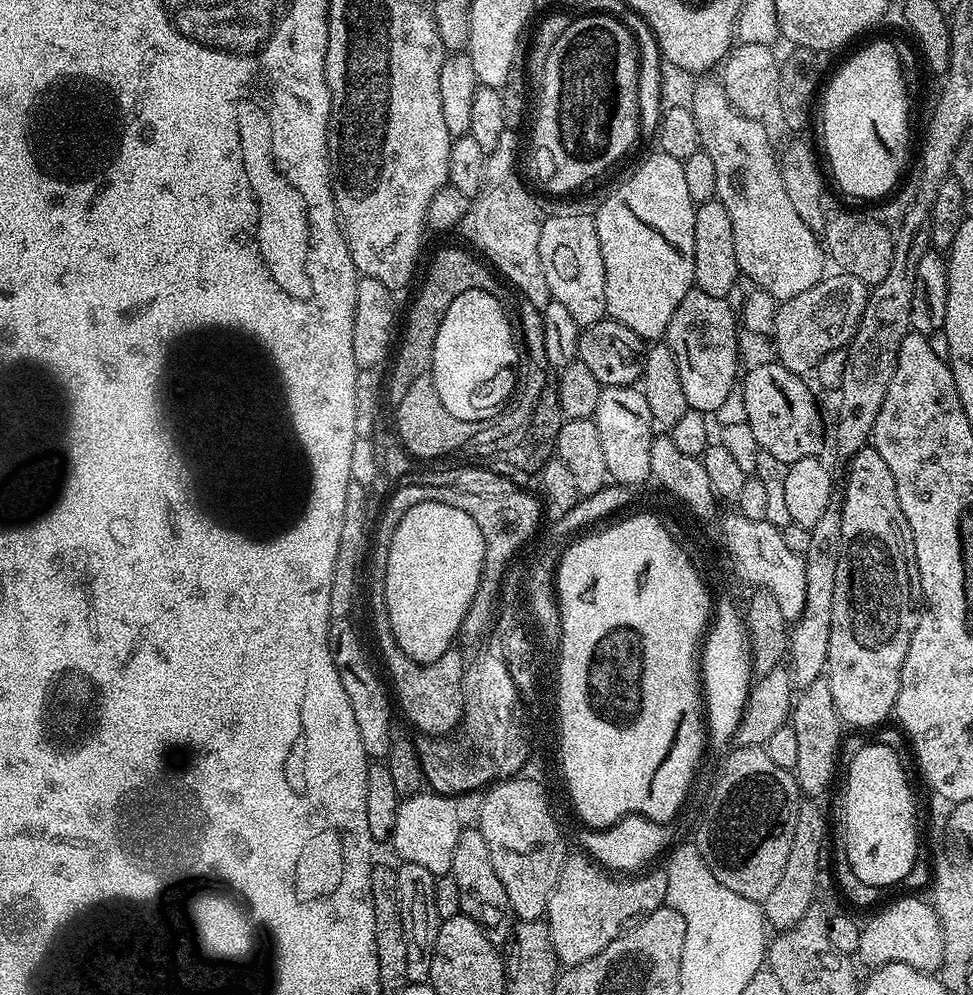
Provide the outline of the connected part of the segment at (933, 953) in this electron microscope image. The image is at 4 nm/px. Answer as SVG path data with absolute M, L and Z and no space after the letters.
M908 894L905 900L896 900L889 908L881 910L877 916L872 916L860 929L860 950L859 959L864 959L868 966L880 968L883 964L902 962L906 966L914 966L923 972L935 973L943 962L943 932L939 918L933 905L926 899L915 900L915 895Z

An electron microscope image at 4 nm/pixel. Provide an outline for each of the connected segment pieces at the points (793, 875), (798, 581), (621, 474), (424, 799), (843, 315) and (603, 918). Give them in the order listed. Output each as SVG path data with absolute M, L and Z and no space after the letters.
M801 803L798 818L794 822L794 842L790 842L790 855L782 870L782 878L774 886L770 898L762 901L764 918L773 929L787 930L792 928L813 907L812 895L818 892L818 845L826 839L824 833L824 812L819 803Z
M745 516L727 519L728 540L740 562L740 568L751 577L751 585L774 594L782 618L790 622L800 619L806 606L806 560L803 555L786 546L783 531L771 524L771 519L751 520Z
M625 386L622 388L605 387L598 398L594 417L598 438L602 442L602 454L606 454L606 466L609 477L621 485L633 486L640 484L650 476L650 446L654 439L654 421L650 414L650 406L646 406L646 398L640 393L639 387Z
M421 790L400 801L398 818L394 822L390 847L403 863L426 866L436 877L447 876L452 871L454 846L458 846L458 834L462 827L460 808L450 796L442 796L431 790Z
M839 270L833 273L833 276L832 273L825 275L823 280L810 286L810 290L794 294L794 298L783 301L777 307L770 341L776 347L775 359L795 376L807 377L815 373L818 362L822 362L826 354L847 346L858 330L862 310L866 310L869 285L854 278L854 274Z
M569 855L565 859L562 874L558 874L558 886L554 886L554 894L550 894L546 913L550 942L554 942L554 954L560 960L561 965L581 964L594 958L594 954L602 954L602 950L606 946L610 946L610 942L614 942L614 938L626 934L631 928L638 927L646 917L654 914L654 910L665 907L668 899L667 871L647 872L633 875L631 877L632 884L627 884L624 881L627 879L609 874L601 865L589 859L587 855Z

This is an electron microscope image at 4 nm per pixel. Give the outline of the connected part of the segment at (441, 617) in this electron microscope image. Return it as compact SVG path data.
M418 502L398 522L386 560L385 602L398 646L414 662L433 663L453 647L483 574L484 544L474 518L458 506Z

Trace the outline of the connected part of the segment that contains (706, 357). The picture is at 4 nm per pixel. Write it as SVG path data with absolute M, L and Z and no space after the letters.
M693 287L686 294L686 298L682 298L682 302L678 302L678 310L674 310L674 318L670 318L670 326L666 333L666 343L672 349L674 358L678 358L678 375L682 377L682 390L686 394L686 402L689 409L694 412L702 412L705 414L715 414L722 402L730 396L732 388L737 387L738 372L736 376L736 367L740 364L740 340L736 337L736 330L738 331L738 316L732 308L728 305L729 301L725 298L714 298L710 294L706 294L702 289Z

